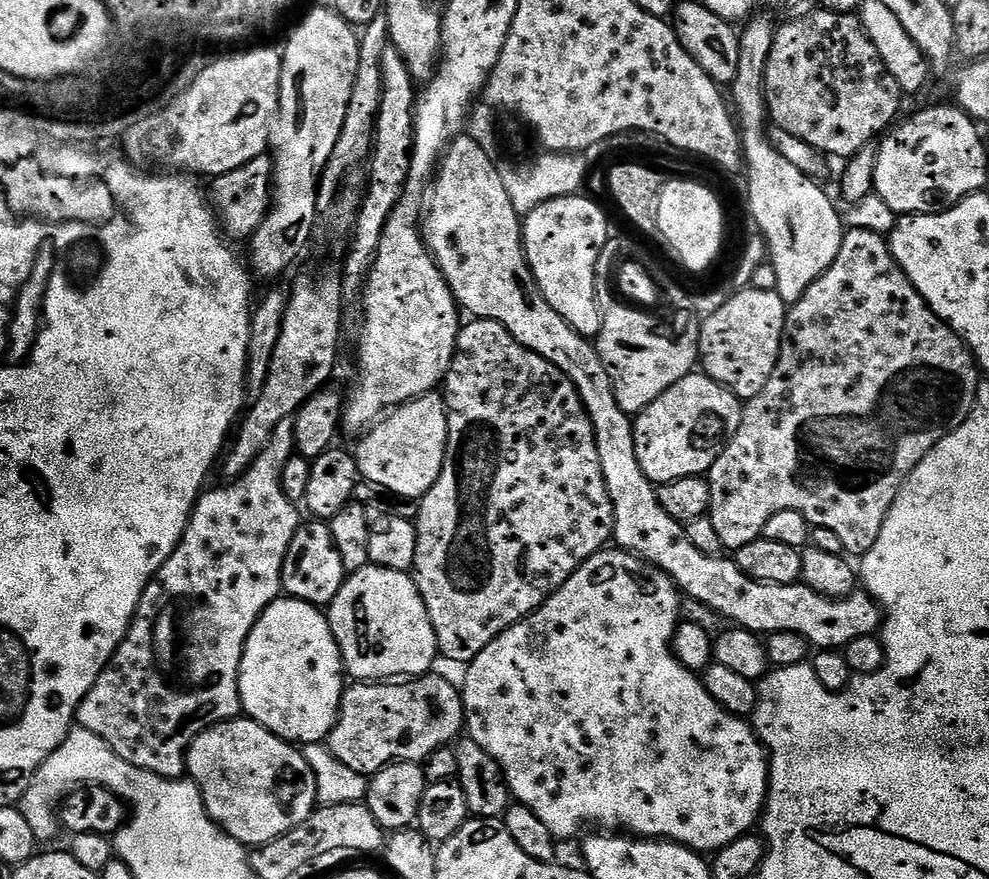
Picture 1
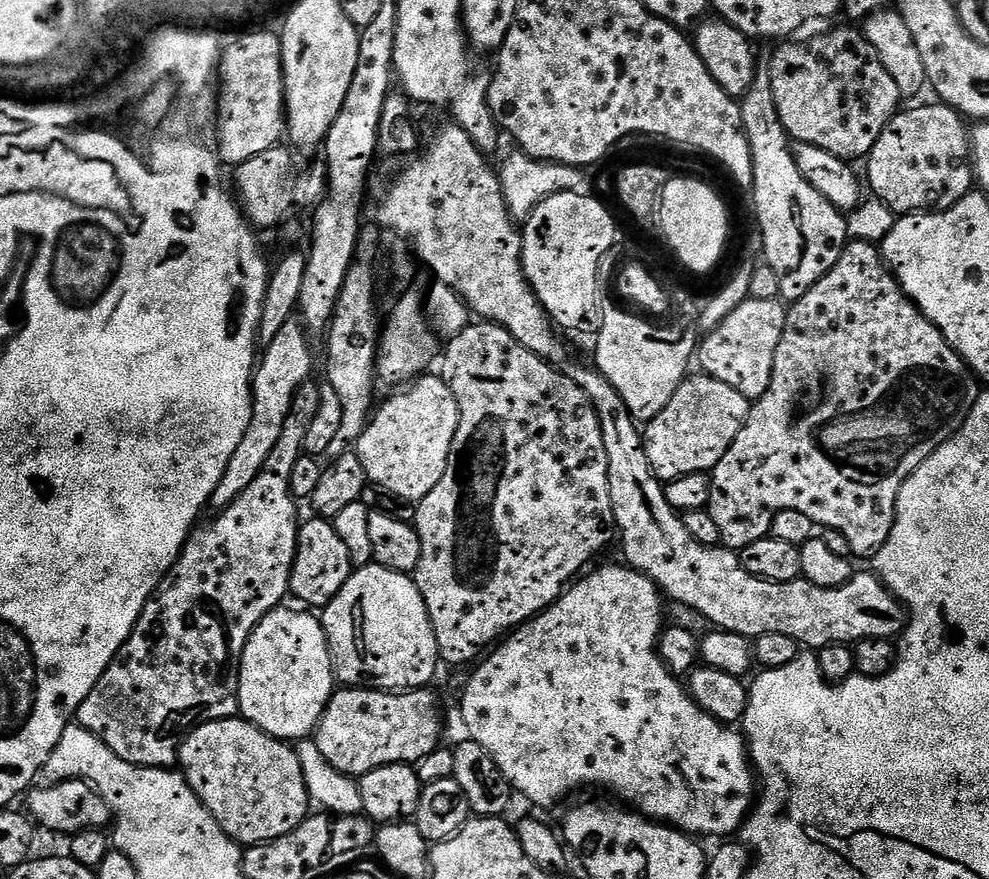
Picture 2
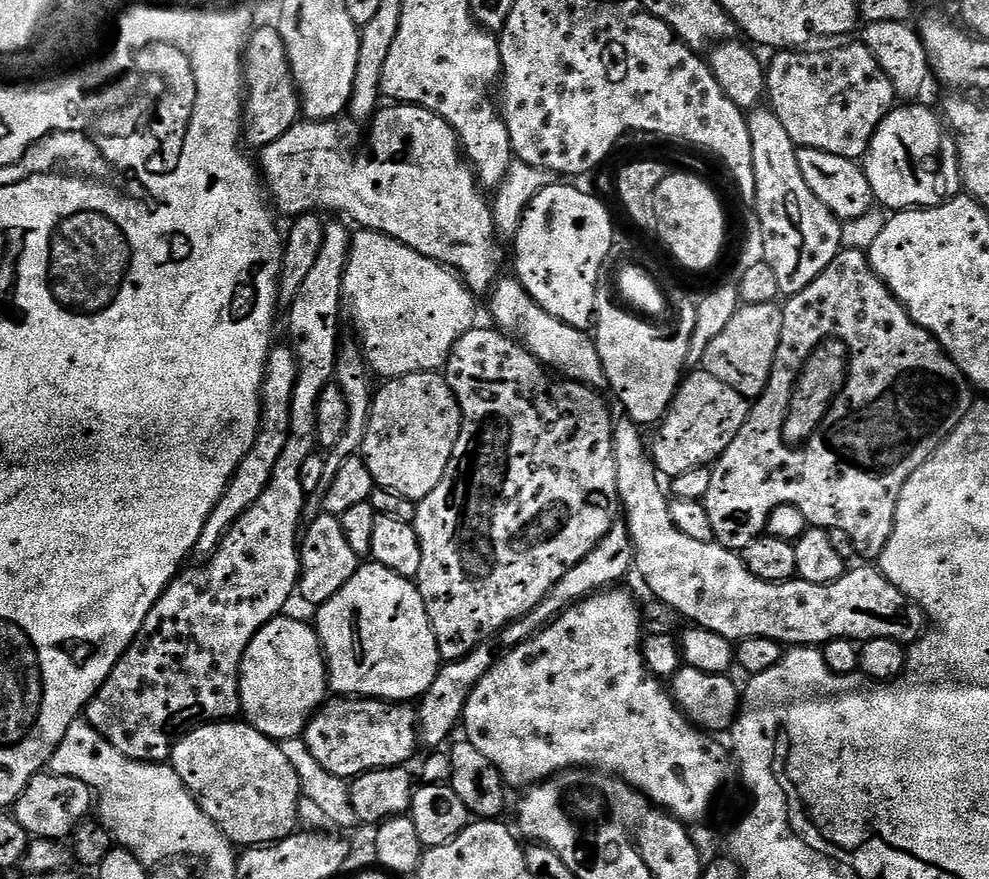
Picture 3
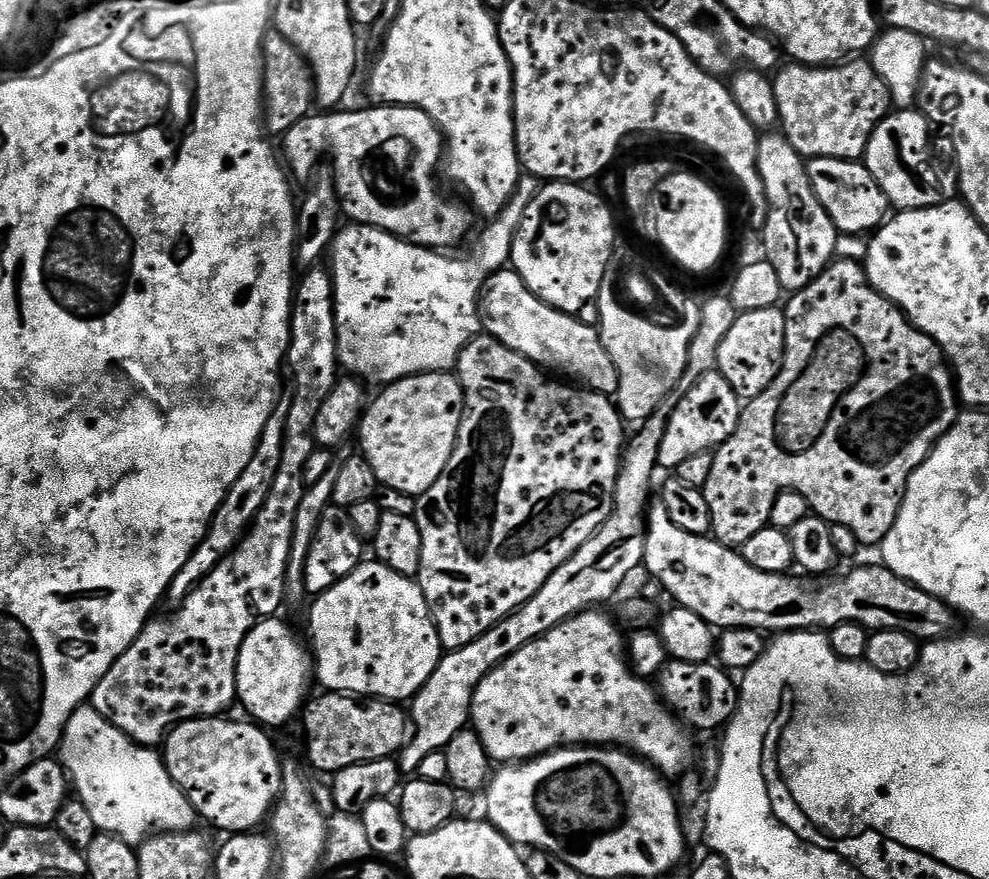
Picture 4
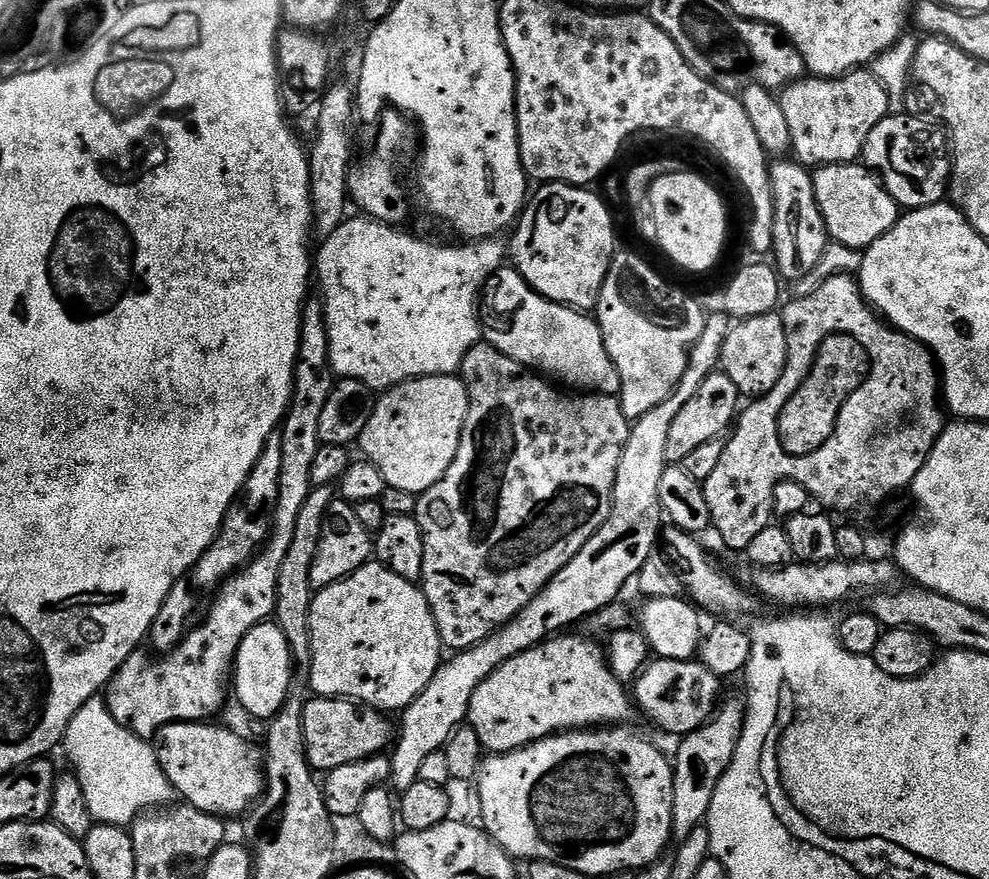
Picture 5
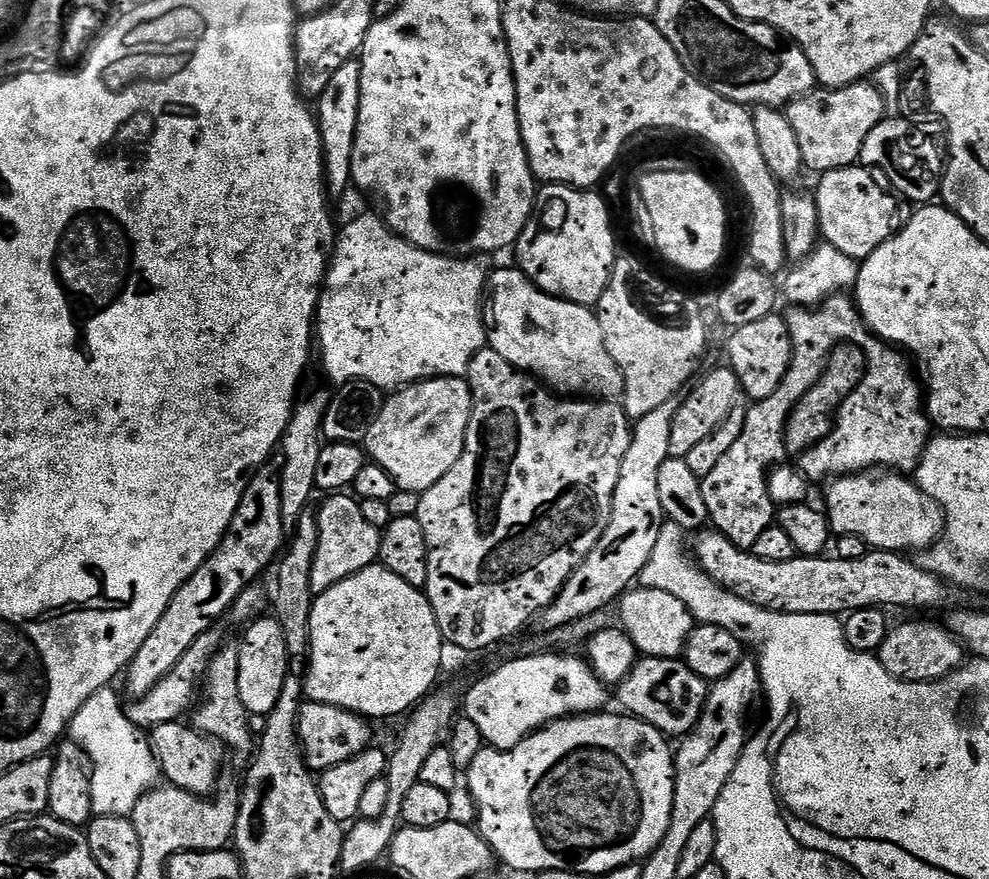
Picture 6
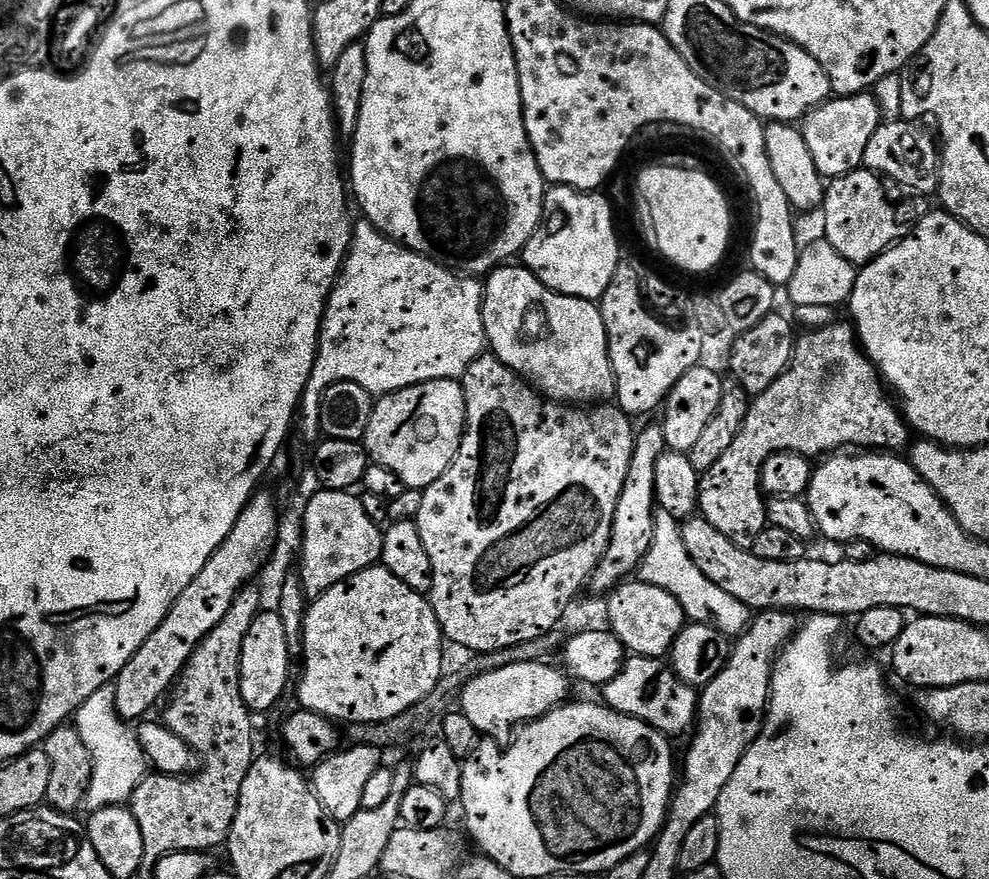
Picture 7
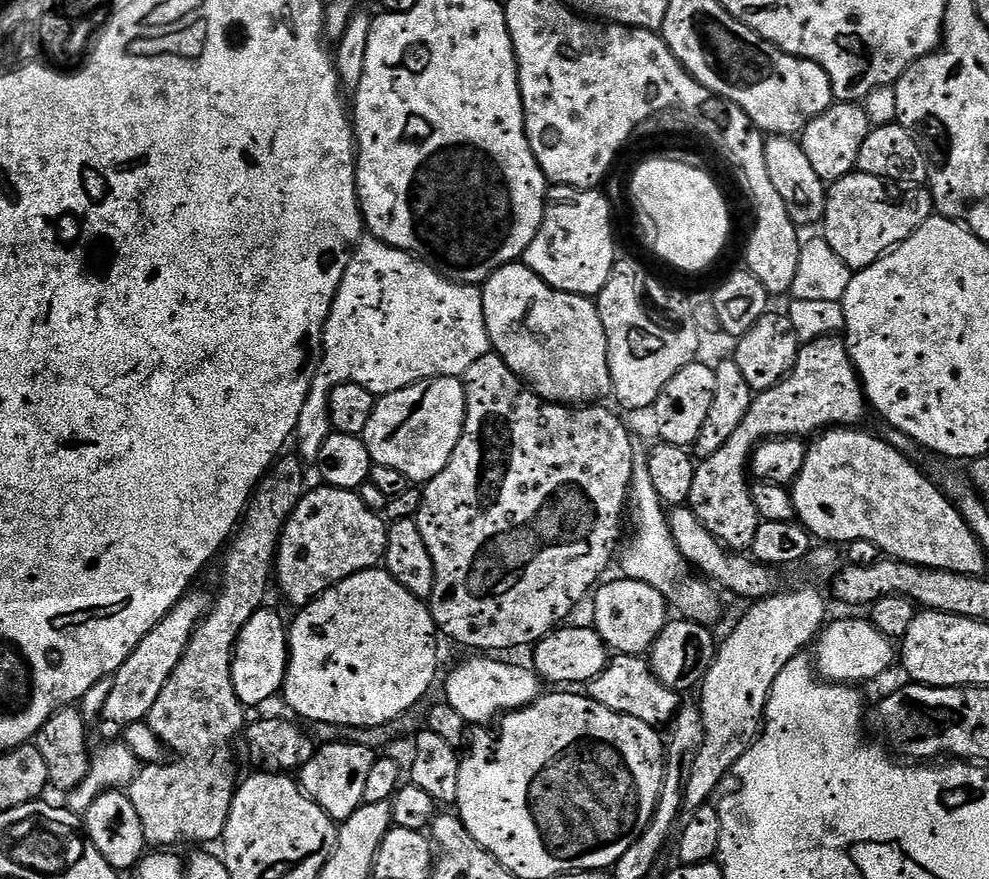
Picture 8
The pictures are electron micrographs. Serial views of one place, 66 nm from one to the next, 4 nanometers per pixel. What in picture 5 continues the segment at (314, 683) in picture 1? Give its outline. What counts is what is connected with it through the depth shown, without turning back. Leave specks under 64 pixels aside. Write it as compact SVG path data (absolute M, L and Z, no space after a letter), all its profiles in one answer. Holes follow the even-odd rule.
M265 622L254 626L240 643L236 651L234 684L240 704L252 716L264 722L271 721L280 711L288 696L293 673L293 656L282 630L275 622Z

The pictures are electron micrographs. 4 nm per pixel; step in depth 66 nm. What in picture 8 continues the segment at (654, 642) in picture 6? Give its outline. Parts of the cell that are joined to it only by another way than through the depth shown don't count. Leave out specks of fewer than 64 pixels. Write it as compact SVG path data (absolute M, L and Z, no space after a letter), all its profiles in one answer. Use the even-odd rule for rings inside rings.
M617 578L607 584L601 583L595 589L594 624L596 633L604 639L613 653L626 656L644 656L652 644L670 623L670 605L664 595L646 582L634 582Z

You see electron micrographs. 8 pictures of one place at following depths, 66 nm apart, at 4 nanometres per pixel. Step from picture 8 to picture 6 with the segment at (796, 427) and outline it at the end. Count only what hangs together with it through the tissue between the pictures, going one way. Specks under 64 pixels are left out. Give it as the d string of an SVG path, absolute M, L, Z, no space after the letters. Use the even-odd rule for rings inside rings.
M851 295L828 296L813 308L792 306L787 310L792 361L786 374L770 398L757 400L751 405L744 424L739 425L738 442L730 446L722 462L718 462L718 466L714 466L714 470L700 481L711 527L723 532L734 546L745 550L751 550L762 530L773 527L774 505L768 496L768 474L773 466L785 459L782 439L785 424L796 403L820 377L824 363L836 345L845 342L855 344L864 353L866 371L860 384L837 409L829 435L798 456L798 467L809 481L827 481L869 470L915 473L930 439L930 421L921 381L914 375L909 361L895 347L869 332Z

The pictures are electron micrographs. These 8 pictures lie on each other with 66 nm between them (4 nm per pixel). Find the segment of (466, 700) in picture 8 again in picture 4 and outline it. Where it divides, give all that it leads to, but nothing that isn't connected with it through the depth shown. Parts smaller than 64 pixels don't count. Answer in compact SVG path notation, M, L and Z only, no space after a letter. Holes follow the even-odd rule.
M589 610L580 612L578 615L569 618L569 620L563 620L561 624L554 626L554 630L550 630L546 635L539 636L534 642L522 646L522 650L510 654L510 658L503 660L490 674L486 674L486 678L482 678L472 703L470 724L478 734L478 738L482 742L484 749L487 750L489 757L493 761L504 760L500 762L527 762L536 759L538 756L544 756L548 752L554 752L557 748L569 746L615 746L639 756L642 760L647 760L665 778L671 778L671 776L676 775L676 777L679 777L685 771L683 768L688 764L687 734L689 735L689 733L686 731L685 725L673 715L668 705L660 699L657 689L653 685L651 688L648 685L651 683L645 677L638 676L632 671L627 659L624 657L625 652L626 636L616 620L609 613L607 616L604 610Z

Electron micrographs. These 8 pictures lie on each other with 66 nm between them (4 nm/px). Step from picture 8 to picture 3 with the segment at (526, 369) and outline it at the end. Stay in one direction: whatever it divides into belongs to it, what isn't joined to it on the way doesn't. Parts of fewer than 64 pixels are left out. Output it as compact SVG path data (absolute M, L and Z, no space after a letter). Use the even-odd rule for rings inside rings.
M501 279L493 287L490 299L492 316L496 319L495 327L523 344L541 364L563 374L567 379L577 380L580 384L600 386L605 383L602 358L596 349L595 339L588 332L566 326L566 322L558 322L558 318L546 314L546 310L542 310L542 306L538 306L534 298L530 298L519 280Z

